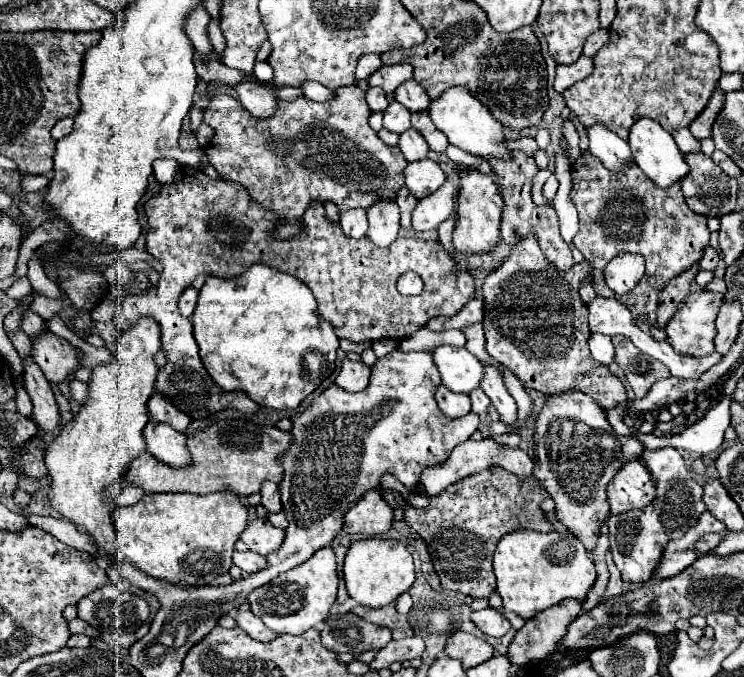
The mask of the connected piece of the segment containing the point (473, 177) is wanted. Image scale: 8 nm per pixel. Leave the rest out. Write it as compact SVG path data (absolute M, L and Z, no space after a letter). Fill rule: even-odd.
M461 165L461 191L457 199L457 225L453 231L453 245L461 253L489 253L501 243L501 213L503 213L503 199L499 187L491 177L475 169L467 169Z

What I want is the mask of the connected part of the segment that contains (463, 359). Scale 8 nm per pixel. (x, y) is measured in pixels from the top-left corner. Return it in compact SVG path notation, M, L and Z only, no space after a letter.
M441 345L433 351L435 365L441 369L443 385L453 393L471 393L483 379L483 363L467 349Z

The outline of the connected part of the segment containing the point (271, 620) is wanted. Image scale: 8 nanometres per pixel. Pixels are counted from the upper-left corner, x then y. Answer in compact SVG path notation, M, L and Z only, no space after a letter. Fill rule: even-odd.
M327 545L305 563L273 579L273 583L267 583L265 587L259 587L257 591L253 591L249 595L249 607L269 629L277 633L301 635L303 631L317 627L327 617L331 605L337 599L337 583L339 583L339 577L337 577L335 553Z

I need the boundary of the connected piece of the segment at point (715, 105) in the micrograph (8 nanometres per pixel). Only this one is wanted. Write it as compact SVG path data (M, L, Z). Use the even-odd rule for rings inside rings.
M717 87L717 91L713 91L713 97L711 97L709 105L705 107L705 111L701 111L701 115L689 127L697 139L709 137L709 131L713 127L713 119L717 119L717 111L721 111L721 103L725 103L725 93Z

